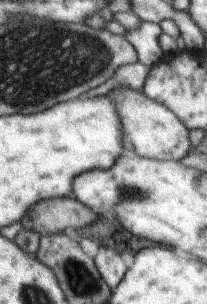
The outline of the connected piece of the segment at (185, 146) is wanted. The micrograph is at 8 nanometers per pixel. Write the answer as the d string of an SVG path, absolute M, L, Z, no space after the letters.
M115 88L108 93L109 98L113 100L113 104L117 104L117 112L121 116L121 124L125 126L125 132L129 132L129 144L125 146L125 152L135 154L140 157L150 158L162 161L180 161L188 155L191 150L191 140L189 136L189 128L183 124L179 117L166 106L163 102L153 100L148 94L133 88Z

